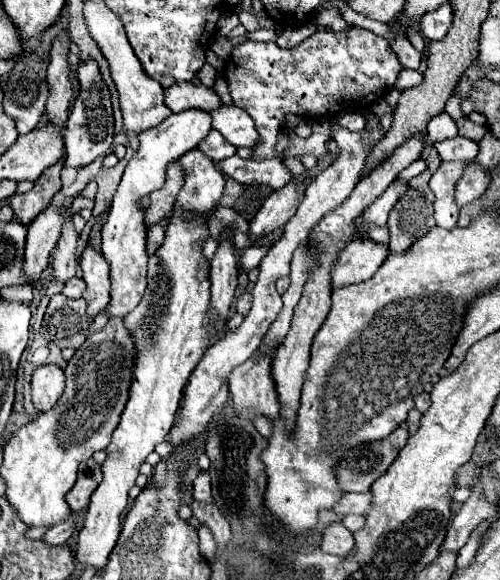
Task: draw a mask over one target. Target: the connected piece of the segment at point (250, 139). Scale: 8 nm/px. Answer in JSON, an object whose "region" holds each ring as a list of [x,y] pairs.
{"region":[[[221,104],[217,110],[211,112],[213,116],[213,128],[219,130],[227,142],[231,142],[235,148],[247,146],[253,148],[257,144],[257,130],[253,126],[251,116],[237,106],[225,106]]]}

